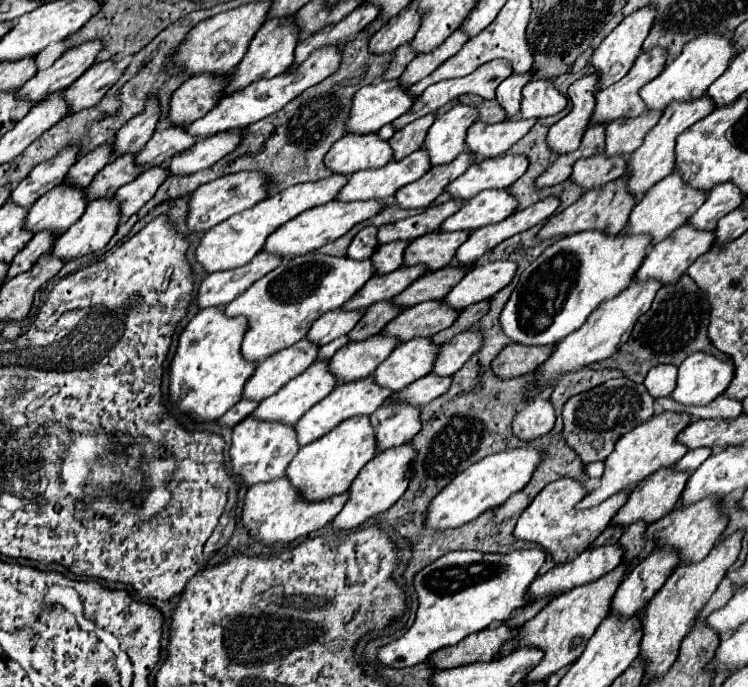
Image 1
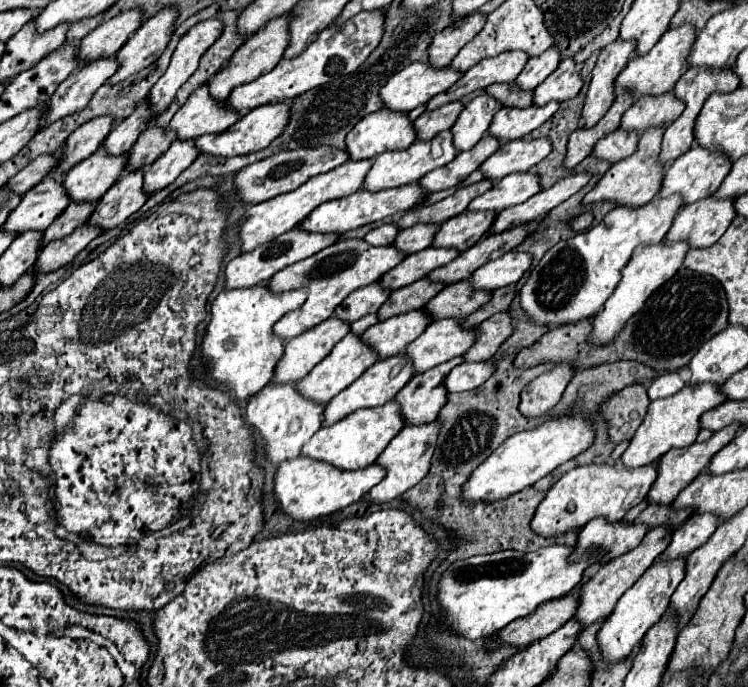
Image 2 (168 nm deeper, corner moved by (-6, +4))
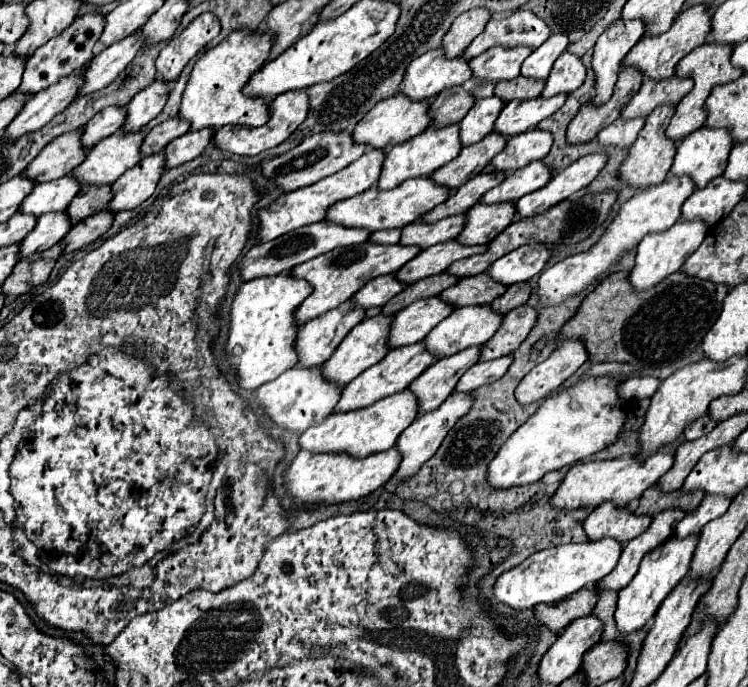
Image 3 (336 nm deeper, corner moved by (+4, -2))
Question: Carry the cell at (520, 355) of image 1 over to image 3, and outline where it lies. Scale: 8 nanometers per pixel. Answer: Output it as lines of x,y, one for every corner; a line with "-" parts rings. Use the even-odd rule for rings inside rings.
624,272
604,278
580,304
576,316
560,330
560,340
582,340
588,362
628,362
668,366
676,358
690,356
702,342
708,328
720,316
728,288
700,278
674,272
650,290
634,292
-
708,292
708,294
706,294
-
626,324
626,332
624,332

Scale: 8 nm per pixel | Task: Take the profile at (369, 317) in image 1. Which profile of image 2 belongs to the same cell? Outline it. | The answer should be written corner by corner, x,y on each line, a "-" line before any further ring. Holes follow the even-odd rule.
422,278
414,284
398,288
390,294
390,300
386,300
384,306
378,310
378,318
388,320
396,314
424,308
444,286
444,282
432,282
430,278

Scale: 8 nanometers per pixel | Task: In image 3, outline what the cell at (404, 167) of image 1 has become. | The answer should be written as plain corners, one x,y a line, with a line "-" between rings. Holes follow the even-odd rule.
452,124
452,126
446,126
446,128
428,128
424,130
422,134
414,136
412,140
392,148
390,152
386,152
386,158
384,158
384,164
382,164
382,172
380,172
380,178
376,182
376,188
380,190
392,190
396,188
398,184
402,184
404,180
410,180
410,178
422,178
422,176
430,176
434,170
438,170
440,166
448,164
450,160
454,160
458,154
460,154
460,138
458,138
458,124

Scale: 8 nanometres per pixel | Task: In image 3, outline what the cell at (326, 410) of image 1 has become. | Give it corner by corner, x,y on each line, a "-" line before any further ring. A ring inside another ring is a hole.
416,342
416,344
410,344
410,346
402,346
402,348
394,348
390,350
378,364
370,366
368,370
364,370
358,378
354,378
350,384
346,384
342,388
342,394
340,394
340,400
334,408
334,412
348,412
348,410
358,410
358,408
364,408
364,406
370,406
386,396
392,396
392,394
398,394
402,390
408,388
408,384
418,378
432,362
436,362
432,358
432,354
424,348
422,342

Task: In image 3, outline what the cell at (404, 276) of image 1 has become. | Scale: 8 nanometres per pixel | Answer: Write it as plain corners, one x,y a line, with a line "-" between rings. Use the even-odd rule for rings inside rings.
456,240
442,242
442,244
436,244
428,250
422,250
420,254
416,254
414,260
406,262
394,276
400,280
400,284
408,286
408,284
414,284
416,280
444,272
452,262
456,262
460,258
480,254
484,250
486,250
486,246
462,246

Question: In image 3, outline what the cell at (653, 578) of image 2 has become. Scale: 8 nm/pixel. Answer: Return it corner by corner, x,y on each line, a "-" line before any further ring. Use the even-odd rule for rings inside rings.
688,536
686,540
678,540
678,538
670,538
664,544
660,544
658,548
654,548
652,552
648,552
642,558
640,570
636,572
634,580
618,592
618,606
616,606
616,628
620,630
622,636
632,634
640,628
646,626
646,622
656,614
658,606
662,604
662,600
678,586
678,582
688,574
690,568
690,560
692,560
692,552
696,548
698,536

